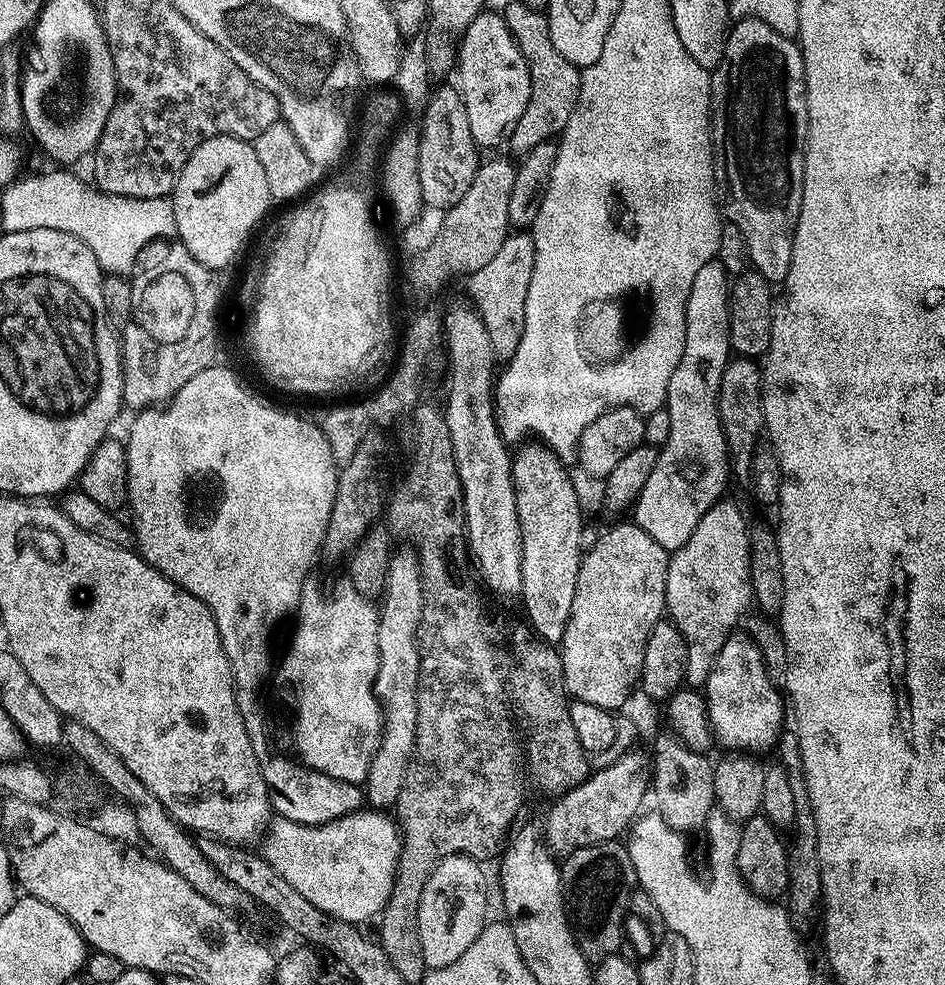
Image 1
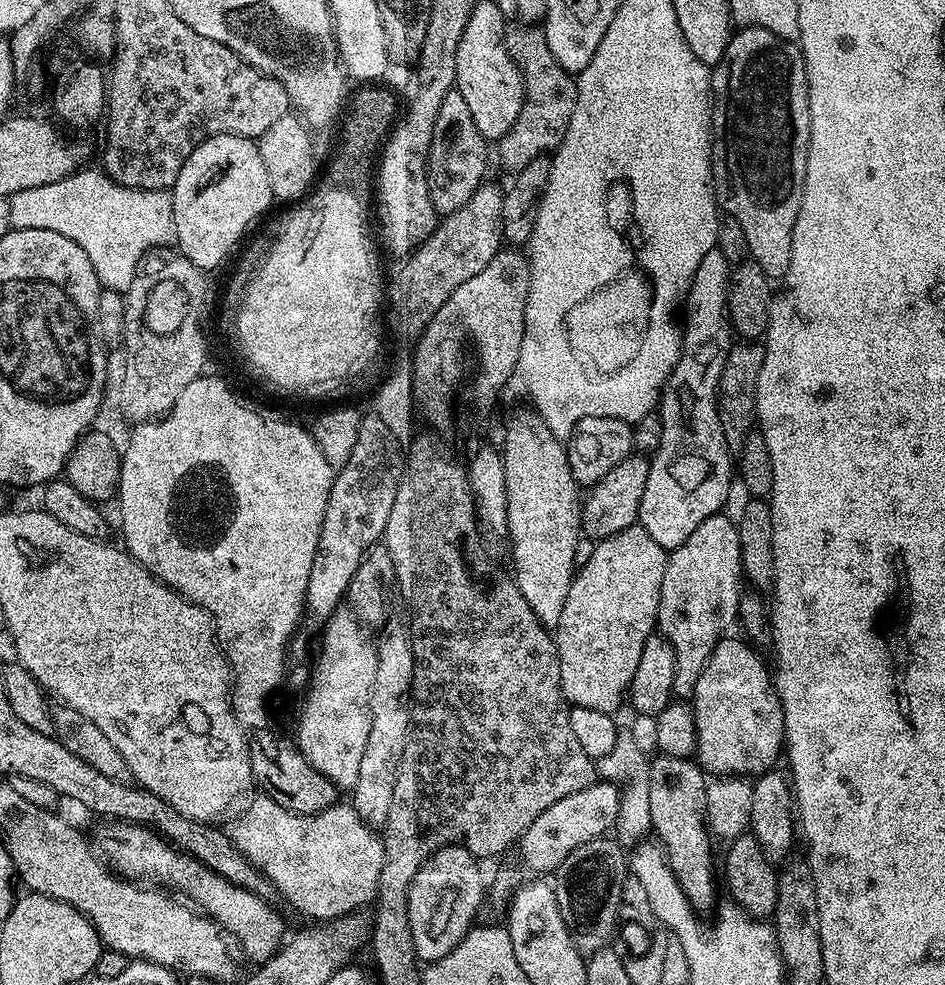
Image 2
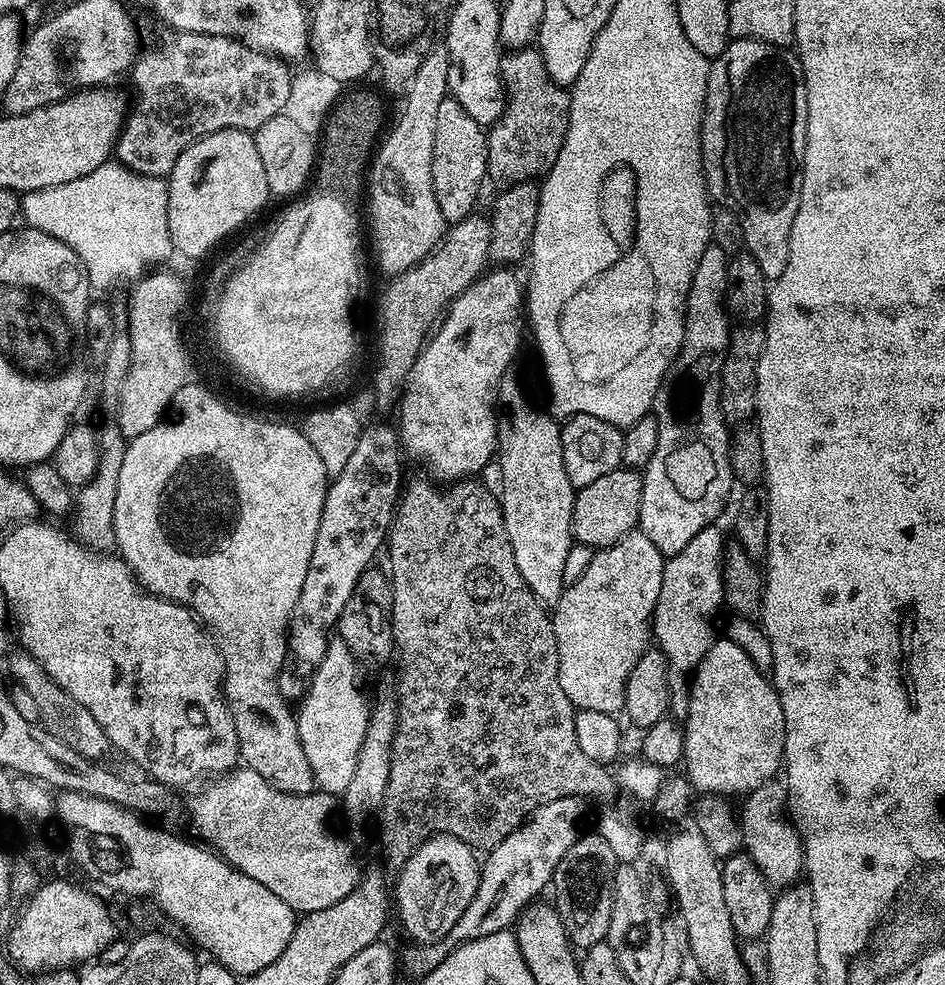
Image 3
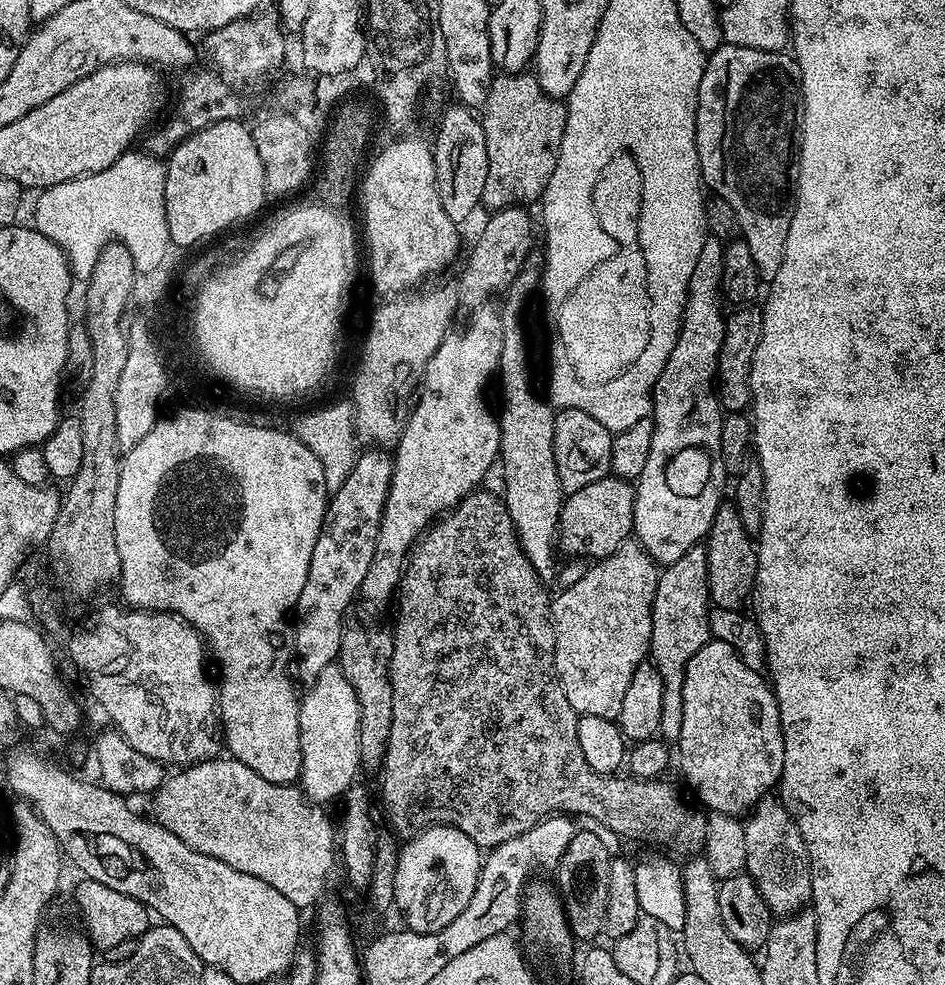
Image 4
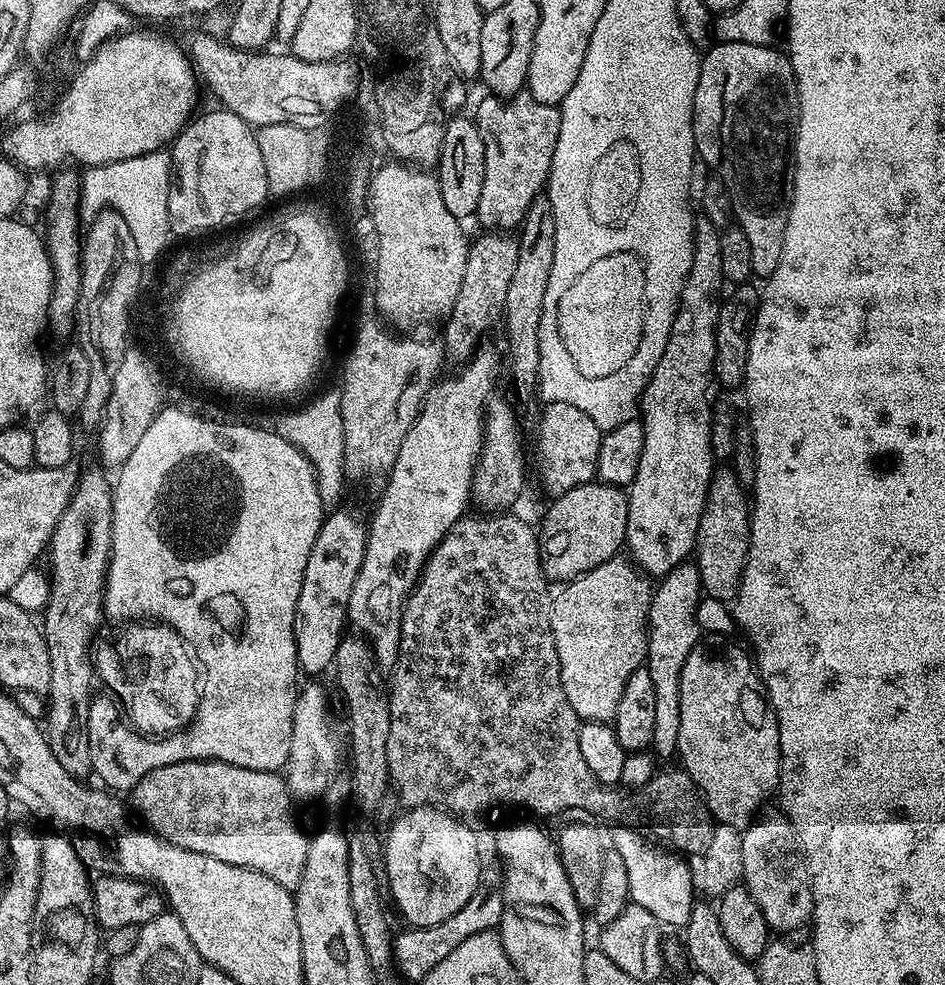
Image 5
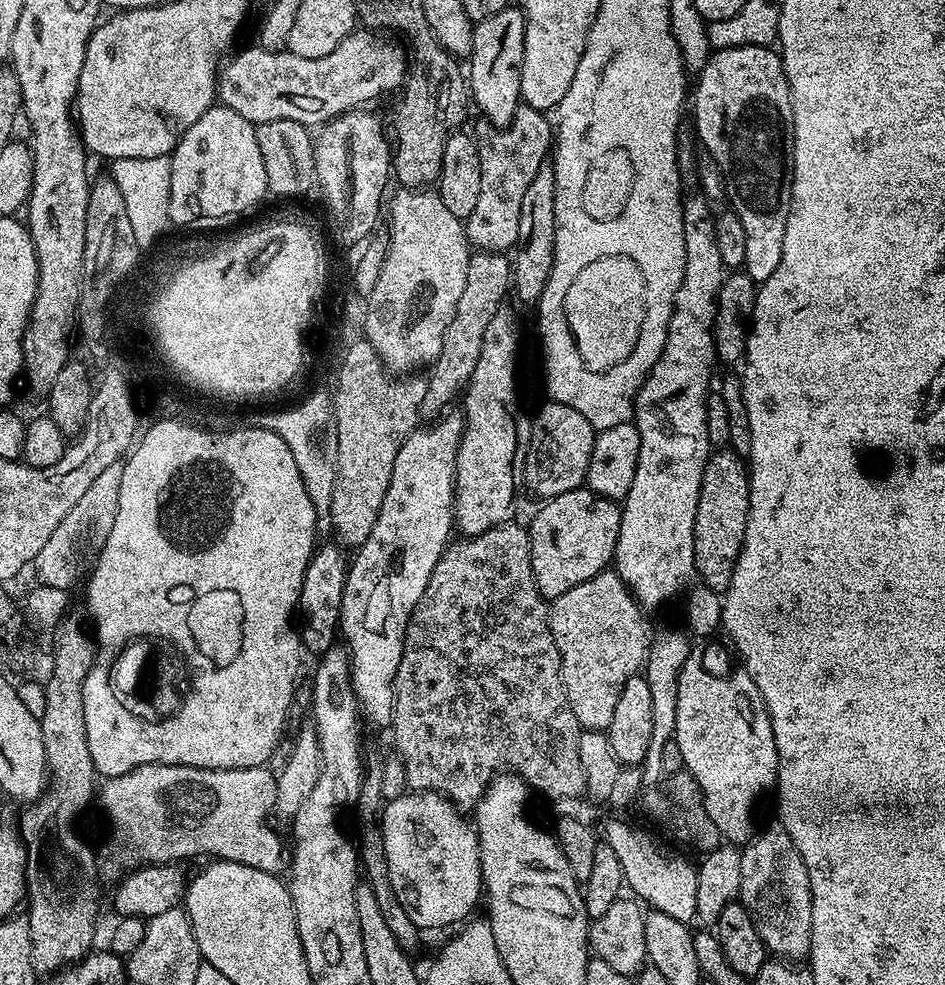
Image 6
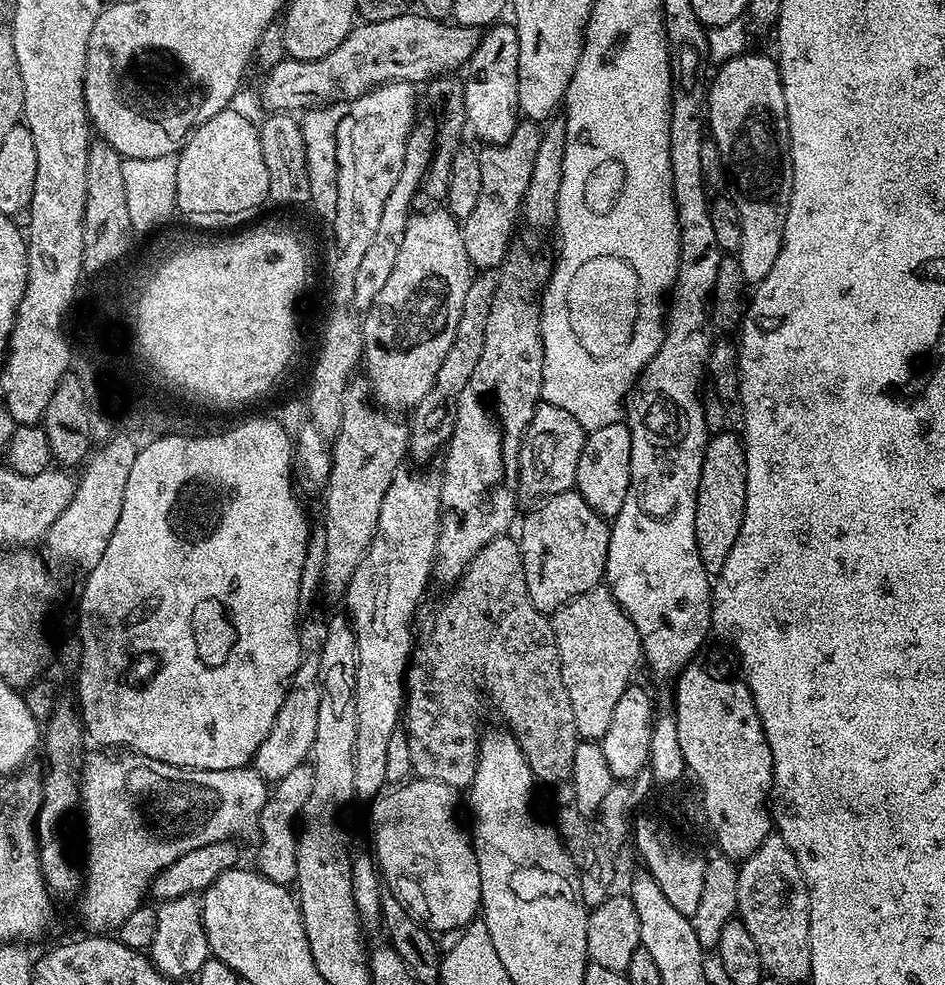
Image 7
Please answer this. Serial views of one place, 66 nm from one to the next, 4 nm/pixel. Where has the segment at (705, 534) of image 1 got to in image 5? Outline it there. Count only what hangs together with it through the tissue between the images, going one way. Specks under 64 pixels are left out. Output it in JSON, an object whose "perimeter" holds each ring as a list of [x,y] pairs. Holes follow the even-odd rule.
{"perimeter":[[[685,562],[666,573],[655,585],[648,607],[646,667],[654,682],[654,738],[651,751],[660,762],[677,755],[678,726],[682,718],[682,666],[686,666],[690,650],[694,650],[694,646],[702,640],[702,629],[696,617],[701,599],[699,571],[695,563]]]}

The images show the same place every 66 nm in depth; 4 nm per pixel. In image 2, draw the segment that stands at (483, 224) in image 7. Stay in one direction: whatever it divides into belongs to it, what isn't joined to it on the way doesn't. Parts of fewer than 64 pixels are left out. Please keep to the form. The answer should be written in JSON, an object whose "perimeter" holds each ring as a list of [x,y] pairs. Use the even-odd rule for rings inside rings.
{"perimeter":[[[520,26],[524,28],[509,27],[504,33],[504,47],[508,50],[508,56],[518,66],[518,70],[524,79],[524,105],[510,130],[498,142],[500,148],[500,164],[508,171],[508,174],[521,172],[534,158],[545,154],[555,153],[559,148],[562,138],[566,138],[566,130],[570,126],[570,114],[574,114],[574,102],[576,101],[576,80],[550,54],[550,48],[546,46],[546,38],[543,31],[536,26]]]}

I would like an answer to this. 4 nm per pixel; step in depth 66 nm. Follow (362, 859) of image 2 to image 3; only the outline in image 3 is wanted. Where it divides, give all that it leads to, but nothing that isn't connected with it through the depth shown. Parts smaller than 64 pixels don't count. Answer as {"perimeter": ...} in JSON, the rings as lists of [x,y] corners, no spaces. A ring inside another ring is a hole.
{"perimeter":[[[246,766],[212,783],[216,782],[187,805],[190,828],[232,867],[278,894],[293,912],[326,910],[359,886],[362,864],[356,861],[355,850],[328,825],[334,804],[328,793],[314,790],[306,796],[286,794]]]}

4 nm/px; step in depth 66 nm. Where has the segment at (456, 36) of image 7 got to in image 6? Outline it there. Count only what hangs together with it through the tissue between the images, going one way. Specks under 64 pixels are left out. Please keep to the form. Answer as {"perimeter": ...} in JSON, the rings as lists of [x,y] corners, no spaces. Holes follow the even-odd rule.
{"perimeter":[[[353,29],[322,58],[302,58],[287,50],[271,52],[259,46],[244,48],[225,68],[223,65],[219,69],[219,103],[255,125],[275,120],[323,125],[382,92],[397,91],[403,85],[410,66],[407,49],[386,36],[389,35],[371,29]]]}

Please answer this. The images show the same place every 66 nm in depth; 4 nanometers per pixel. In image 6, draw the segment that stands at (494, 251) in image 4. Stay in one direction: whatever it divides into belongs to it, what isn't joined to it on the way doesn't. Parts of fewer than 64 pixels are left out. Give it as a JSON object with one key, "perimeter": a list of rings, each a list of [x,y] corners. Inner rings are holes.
{"perimeter":[[[473,251],[468,257],[466,270],[466,286],[462,290],[462,298],[458,300],[458,310],[442,340],[442,350],[438,358],[430,366],[426,379],[426,398],[422,398],[421,417],[432,422],[445,415],[452,404],[452,399],[459,397],[467,388],[474,374],[474,366],[478,366],[478,358],[482,358],[482,342],[486,338],[486,326],[490,326],[490,318],[498,314],[505,303],[504,295],[509,295],[512,282],[512,266],[509,257],[502,252]]]}

